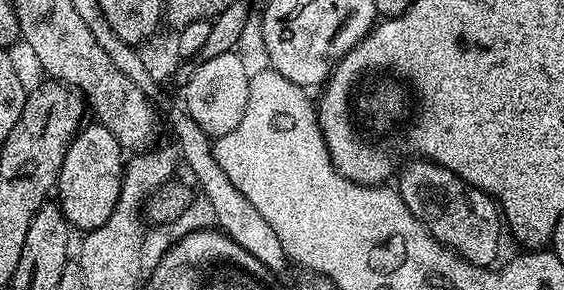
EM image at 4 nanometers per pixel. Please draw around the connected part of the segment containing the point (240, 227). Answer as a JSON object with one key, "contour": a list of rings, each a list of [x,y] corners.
{"contour":[[[186,115],[184,117],[185,122],[185,156],[183,152],[183,160],[185,160],[192,172],[192,174],[199,179],[199,184],[203,192],[203,196],[196,195],[190,204],[188,205],[189,210],[189,229],[194,231],[196,228],[202,226],[214,226],[220,231],[223,231],[226,236],[232,238],[237,245],[247,250],[253,258],[258,258],[259,261],[263,262],[268,269],[274,274],[281,273],[280,271],[288,264],[289,259],[286,252],[283,250],[283,244],[279,240],[279,236],[275,233],[275,230],[271,229],[268,225],[267,220],[263,218],[263,214],[259,213],[259,210],[255,209],[255,206],[248,202],[247,198],[243,197],[243,194],[239,193],[238,188],[234,185],[227,174],[223,173],[223,168],[215,162],[212,139],[208,134],[200,128],[199,124],[193,120],[191,116]]]}

